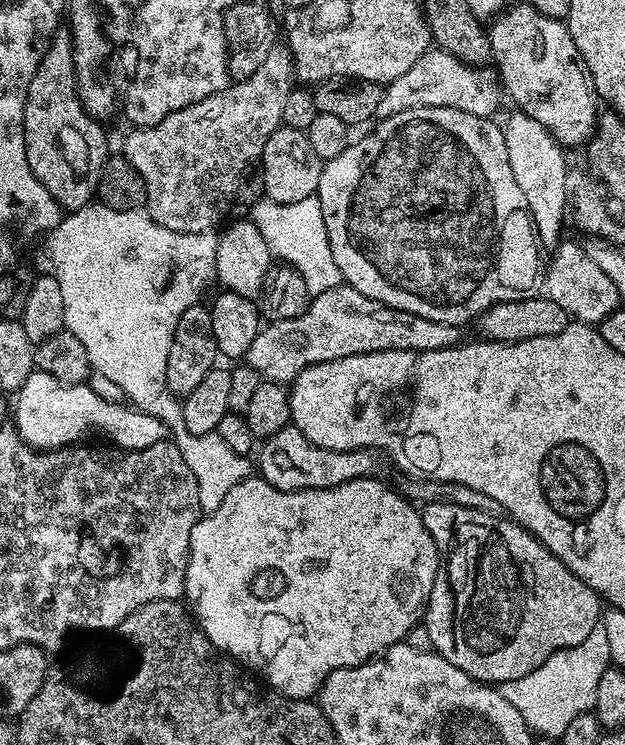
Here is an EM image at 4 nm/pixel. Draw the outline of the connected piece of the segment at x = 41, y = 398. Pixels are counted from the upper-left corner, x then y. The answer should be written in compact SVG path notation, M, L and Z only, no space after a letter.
M33 370L30 378L14 396L14 425L21 438L32 449L51 450L75 445L83 441L83 436L97 432L105 436L109 445L124 449L125 452L141 452L146 446L165 439L166 426L150 414L141 412L127 403L115 404L98 398L87 383L61 384L45 372Z

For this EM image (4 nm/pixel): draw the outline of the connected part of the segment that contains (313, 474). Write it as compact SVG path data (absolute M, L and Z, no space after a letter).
M295 426L278 430L267 438L272 444L264 440L259 445L258 472L260 476L268 472L268 477L263 480L283 492L297 492L303 488L333 488L342 482L350 482L354 478L372 476L375 473L377 453L367 448L355 448L349 452L326 450L310 442L306 434L302 434L302 430Z

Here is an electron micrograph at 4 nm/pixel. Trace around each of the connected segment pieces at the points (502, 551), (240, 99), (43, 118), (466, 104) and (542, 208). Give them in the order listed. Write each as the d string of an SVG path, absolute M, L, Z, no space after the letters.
M424 504L422 515L426 530L434 528L436 534L438 534L438 530L448 530L446 568L442 567L442 572L438 572L434 578L434 590L430 590L430 598L424 611L422 627L428 631L428 643L435 652L442 658L446 658L446 662L458 666L458 670L466 670L466 674L470 674L470 678L489 686L499 686L510 680L518 680L533 672L550 654L554 654L563 648L578 646L578 642L583 642L590 635L590 630L594 630L594 626L601 623L602 601L599 594L590 590L590 586L586 586L586 582L582 582L582 578L573 574L543 542L536 539L531 532L527 532L515 520L505 518L503 515L491 516L485 512L470 510L453 504Z
M273 46L266 62L262 62L262 66L258 66L258 70L254 70L254 74L250 74L248 80L229 83L228 87L223 88L218 94L210 94L210 98L202 98L202 102L194 102L194 106L186 106L182 110L178 110L174 114L170 114L170 118L162 118L162 122L158 122L154 126L132 128L129 131L129 136L124 140L122 155L128 159L130 166L134 166L134 170L138 170L138 174L142 174L142 182L146 182L146 198L148 199L146 210L150 214L150 218L154 218L154 222L158 222L158 226L166 226L166 230L175 232L207 232L217 227L215 224L227 214L228 207L233 207L238 186L238 174L242 174L242 170L248 164L259 161L266 146L266 138L270 138L270 134L274 134L274 130L281 127L282 105L286 102L286 94L292 92L295 74L295 66L288 48Z
M57 31L26 90L24 141L26 162L30 162L34 178L50 190L61 209L75 210L93 203L100 171L110 155L104 128L85 110L76 93L72 37L67 31Z
M433 47L422 54L406 74L394 78L381 91L376 116L393 116L411 108L453 108L466 110L466 114L495 117L500 108L500 96L502 100L502 84L495 71L484 71L488 70L477 70L443 48Z
M516 110L513 111L513 116L508 121L503 121L502 127L504 129L504 137L506 138L506 154L510 154L510 170L514 170L514 182L518 182L518 190L522 190L522 198L526 198L526 206L532 215L532 225L536 228L536 234L539 243L548 250L555 249L556 245L561 243L562 235L560 236L560 223L564 220L564 212L566 216L566 209L569 207L570 200L568 194L568 166L569 161L566 159L565 149L552 135L546 130L546 126L542 126L542 122L534 122L534 118L530 118L525 112Z

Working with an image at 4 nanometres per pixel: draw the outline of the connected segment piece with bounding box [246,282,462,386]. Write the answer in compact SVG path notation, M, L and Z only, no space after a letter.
M342 282L336 288L315 293L301 316L265 323L258 338L250 342L246 364L260 375L261 380L288 386L310 366L354 354L454 348L461 343L460 332L454 324L439 324L409 312L399 312L374 298L366 298L366 294L358 294L358 290Z

